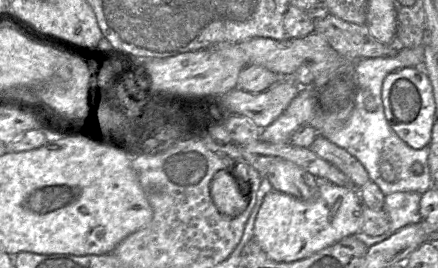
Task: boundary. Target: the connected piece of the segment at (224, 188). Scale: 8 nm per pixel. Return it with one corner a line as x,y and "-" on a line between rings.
219,170
214,175
210,195
218,211
226,216
239,216
248,205
248,197
242,193
234,177
225,170

